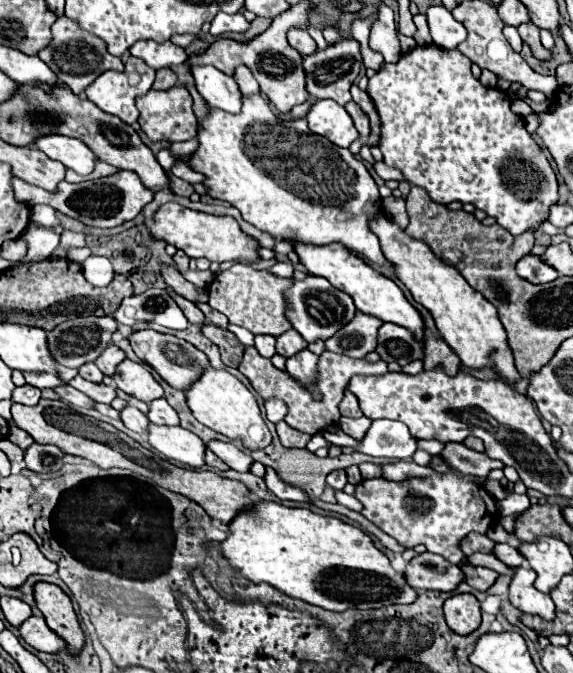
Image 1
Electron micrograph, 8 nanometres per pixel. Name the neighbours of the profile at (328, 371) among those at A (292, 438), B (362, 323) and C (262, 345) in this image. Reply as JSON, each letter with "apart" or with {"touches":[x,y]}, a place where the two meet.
{"A":{"touches":[294,428]},"B":{"touches":[344,354]},"C":{"touches":[260,353]}}

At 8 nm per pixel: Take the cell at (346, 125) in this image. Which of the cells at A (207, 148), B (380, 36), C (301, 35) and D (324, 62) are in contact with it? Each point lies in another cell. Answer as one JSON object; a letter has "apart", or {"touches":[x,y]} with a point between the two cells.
{"A":{"touches":[323,136]},"B":"apart","C":"apart","D":{"touches":[332,100]}}

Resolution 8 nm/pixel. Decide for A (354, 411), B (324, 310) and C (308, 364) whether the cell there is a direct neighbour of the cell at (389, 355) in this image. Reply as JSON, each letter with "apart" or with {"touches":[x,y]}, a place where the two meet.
{"A":"apart","B":"apart","C":"apart"}

